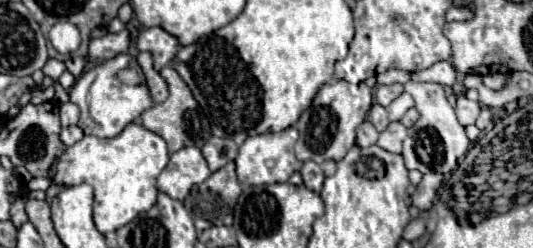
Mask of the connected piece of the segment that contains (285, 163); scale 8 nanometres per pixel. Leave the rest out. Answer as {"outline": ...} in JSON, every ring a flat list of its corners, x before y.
{"outline":[[296,128,282,130,278,134,258,134,246,138,246,142,238,150,236,162,236,176,240,184,278,184,278,182,288,182,288,178,300,170,300,162,294,156,294,142,298,138]]}

